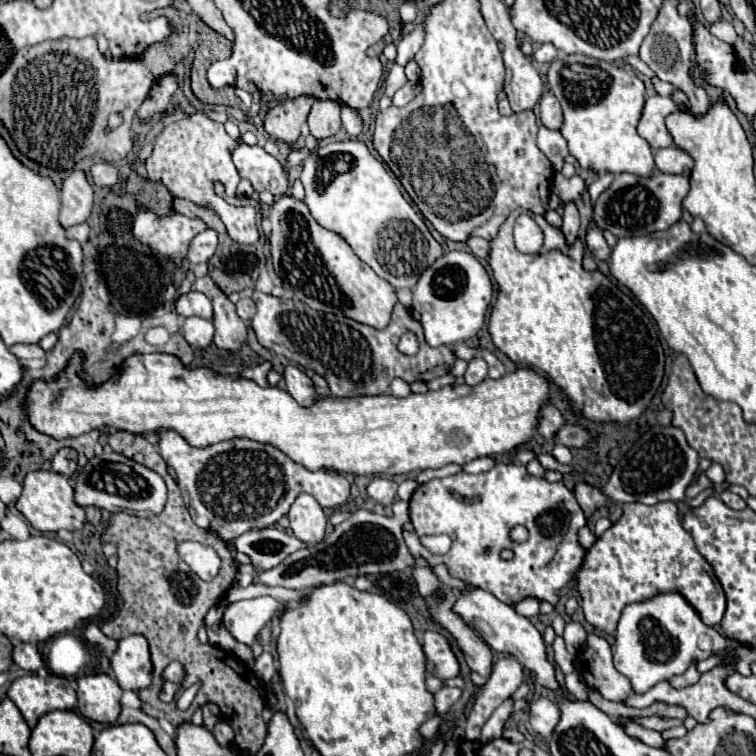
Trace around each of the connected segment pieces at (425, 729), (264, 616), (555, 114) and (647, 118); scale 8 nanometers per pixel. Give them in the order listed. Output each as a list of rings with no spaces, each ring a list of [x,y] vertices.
[[[430,717],[430,719],[426,719],[422,725],[420,725],[420,735],[424,737],[424,739],[432,739],[434,735],[436,735],[436,731],[438,731],[438,727],[442,725],[442,719],[438,719],[438,717]]]
[[[272,597],[244,599],[226,605],[222,621],[236,641],[244,645],[252,645],[262,625],[274,619],[276,615],[280,615],[282,609],[284,605]]]
[[[544,93],[540,99],[540,121],[550,131],[562,129],[562,109],[552,93]]]
[[[648,97],[642,109],[642,117],[638,121],[638,135],[644,137],[652,149],[660,149],[660,147],[670,147],[672,145],[672,137],[664,125],[664,117],[672,111],[676,111],[678,107],[674,105],[674,101],[670,97]]]

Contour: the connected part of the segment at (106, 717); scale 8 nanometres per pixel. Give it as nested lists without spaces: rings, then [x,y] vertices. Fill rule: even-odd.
[[[92,673],[76,679],[78,709],[86,719],[114,723],[120,715],[122,689],[108,673]]]

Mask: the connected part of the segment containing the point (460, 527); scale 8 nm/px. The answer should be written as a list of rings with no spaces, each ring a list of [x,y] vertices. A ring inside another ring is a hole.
[[[496,463],[496,467],[486,473],[458,473],[420,485],[410,497],[410,521],[414,531],[404,531],[404,541],[412,555],[424,557],[430,565],[444,563],[452,577],[486,589],[508,605],[516,605],[526,597],[536,597],[556,605],[560,591],[570,583],[586,553],[576,539],[576,531],[586,523],[586,519],[582,509],[576,505],[574,495],[562,483],[536,479],[524,465],[516,463]],[[450,489],[456,489],[456,493],[466,497],[476,495],[480,501],[468,505],[460,503],[450,495]],[[514,525],[528,527],[528,541],[516,545],[508,539],[508,531]],[[424,535],[448,535],[452,539],[450,551],[446,555],[430,553],[420,541]],[[560,543],[566,545],[560,557],[554,559]],[[484,547],[490,547],[490,551],[484,553]],[[504,549],[510,549],[514,557],[502,559],[500,553]]]

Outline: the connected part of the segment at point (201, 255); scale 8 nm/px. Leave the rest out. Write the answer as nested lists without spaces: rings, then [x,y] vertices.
[[[206,229],[206,231],[198,233],[188,245],[188,255],[186,255],[188,263],[190,265],[198,265],[202,261],[208,261],[214,255],[216,245],[218,245],[218,237],[216,237],[214,231]]]

